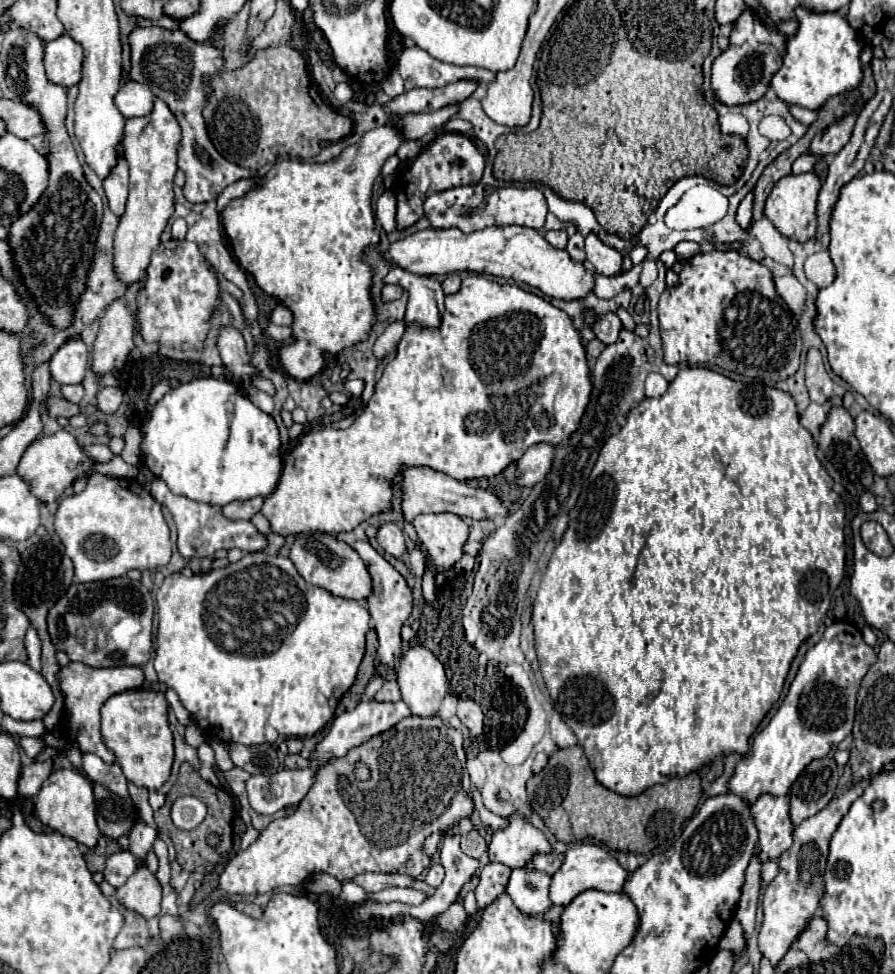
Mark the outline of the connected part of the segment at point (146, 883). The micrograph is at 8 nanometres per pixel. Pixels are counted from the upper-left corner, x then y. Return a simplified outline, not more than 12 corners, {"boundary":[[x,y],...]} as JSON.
{"boundary":[[140,866],[116,890],[126,910],[160,914],[162,888]]}

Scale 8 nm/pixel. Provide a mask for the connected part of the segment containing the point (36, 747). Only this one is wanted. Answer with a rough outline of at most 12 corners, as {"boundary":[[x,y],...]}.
{"boundary":[[20,738],[22,750],[36,760],[42,754],[40,738]]}

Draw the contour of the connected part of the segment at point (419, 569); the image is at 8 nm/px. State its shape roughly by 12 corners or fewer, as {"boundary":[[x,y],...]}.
{"boundary":[[418,547],[410,553],[415,577],[422,578],[424,556]]}

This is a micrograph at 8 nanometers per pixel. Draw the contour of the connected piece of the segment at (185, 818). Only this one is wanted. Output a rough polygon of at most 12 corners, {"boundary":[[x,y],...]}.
{"boundary":[[194,796],[178,798],[172,822],[182,830],[206,818],[206,806]]}

